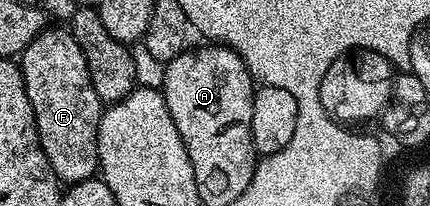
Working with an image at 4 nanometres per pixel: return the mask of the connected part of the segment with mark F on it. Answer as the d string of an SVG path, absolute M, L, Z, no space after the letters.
M48 27L21 53L21 67L25 90L35 111L39 141L53 174L67 186L92 179L99 172L97 130L105 105L93 90L81 46L66 27Z

